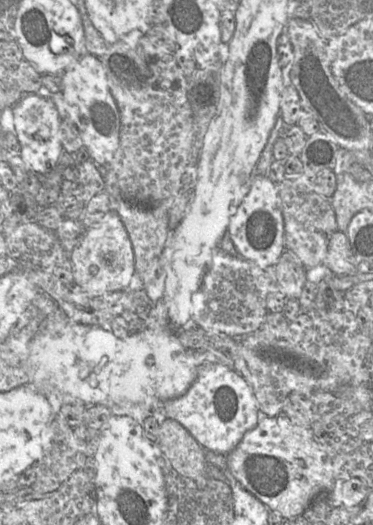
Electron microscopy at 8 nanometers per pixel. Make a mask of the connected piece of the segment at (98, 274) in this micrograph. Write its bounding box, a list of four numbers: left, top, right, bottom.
[69,211,135,297]

